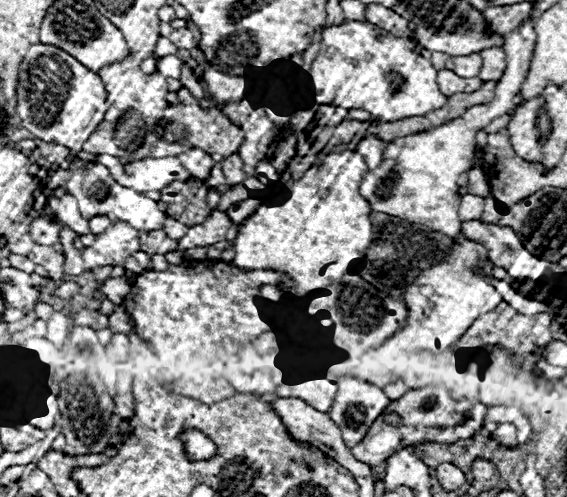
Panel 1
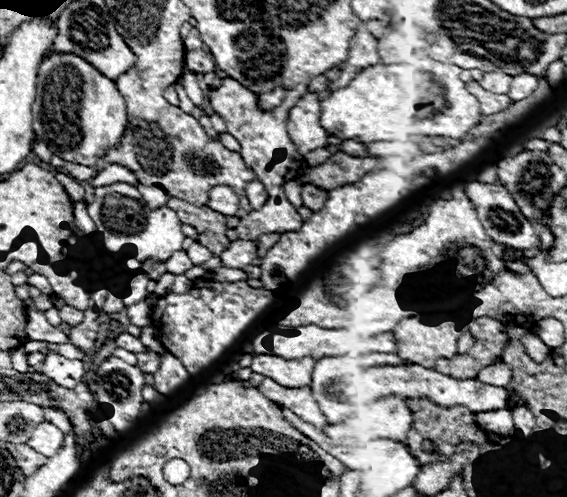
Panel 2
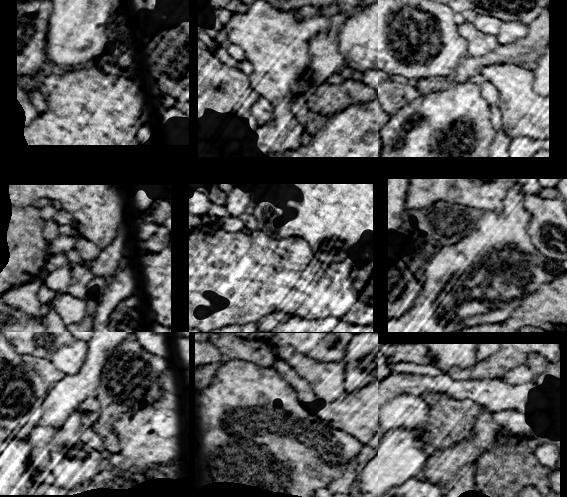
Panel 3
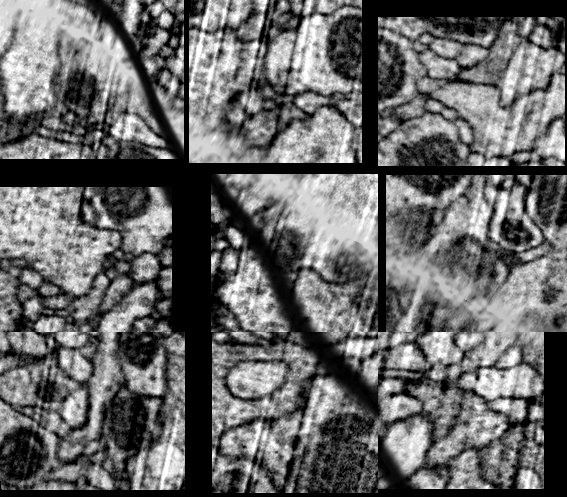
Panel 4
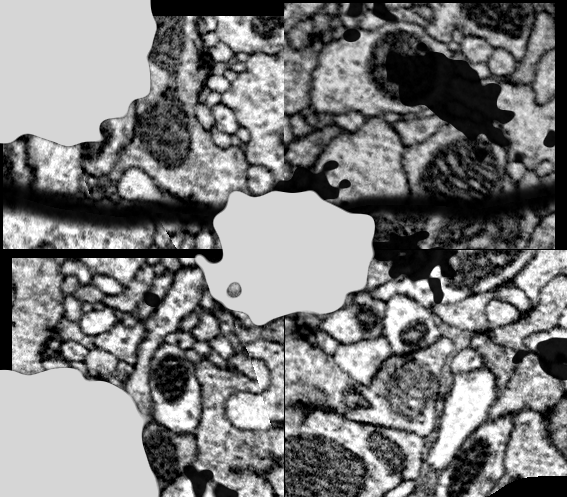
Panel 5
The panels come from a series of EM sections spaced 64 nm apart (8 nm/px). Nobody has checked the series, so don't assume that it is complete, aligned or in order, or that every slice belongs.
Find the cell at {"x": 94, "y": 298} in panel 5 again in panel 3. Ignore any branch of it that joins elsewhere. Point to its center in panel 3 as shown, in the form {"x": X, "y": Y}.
{"x": 89, "y": 253}

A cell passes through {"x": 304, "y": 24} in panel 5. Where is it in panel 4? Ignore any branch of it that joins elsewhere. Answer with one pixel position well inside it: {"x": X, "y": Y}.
{"x": 255, "y": 29}

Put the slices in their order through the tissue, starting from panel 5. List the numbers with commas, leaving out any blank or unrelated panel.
5, 4, 3, 2, 1

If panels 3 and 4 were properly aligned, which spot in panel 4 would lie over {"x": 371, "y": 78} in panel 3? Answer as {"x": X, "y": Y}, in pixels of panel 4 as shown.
{"x": 303, "y": 99}

